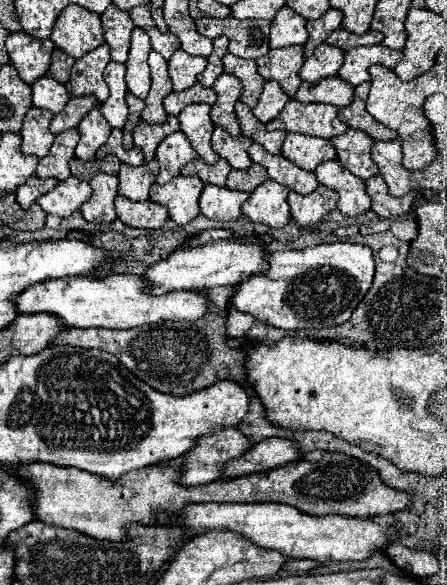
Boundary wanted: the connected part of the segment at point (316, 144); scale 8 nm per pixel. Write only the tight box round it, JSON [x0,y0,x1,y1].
[283,133,335,171]

